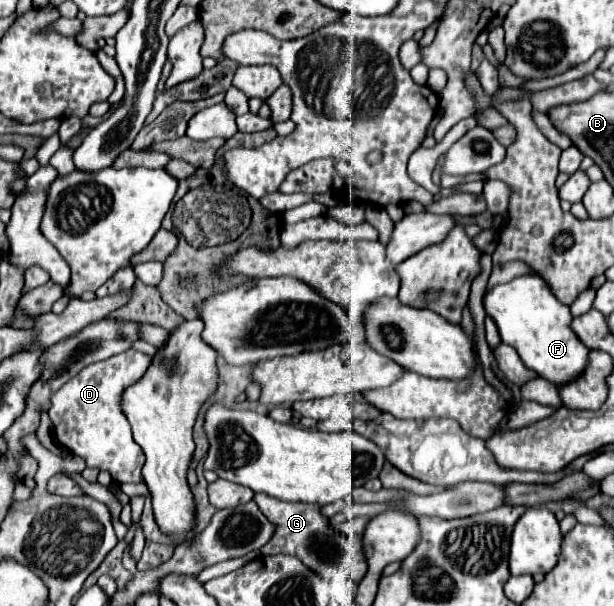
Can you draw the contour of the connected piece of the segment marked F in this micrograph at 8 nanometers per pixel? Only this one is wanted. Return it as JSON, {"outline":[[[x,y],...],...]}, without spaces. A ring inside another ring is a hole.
{"outline":[[[520,275],[496,285],[484,297],[486,313],[496,321],[502,343],[512,345],[524,365],[554,385],[564,385],[582,375],[588,365],[588,347],[570,329],[570,307],[558,303],[546,283],[536,275]]]}

